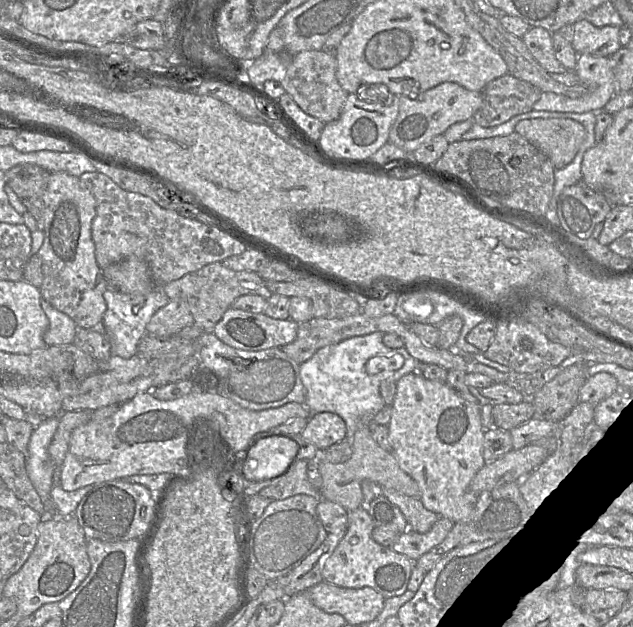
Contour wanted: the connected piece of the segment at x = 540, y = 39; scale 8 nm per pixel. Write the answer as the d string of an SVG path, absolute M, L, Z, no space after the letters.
M531 27L522 40L535 60L548 73L564 73L568 71L555 57L552 33L541 27Z

